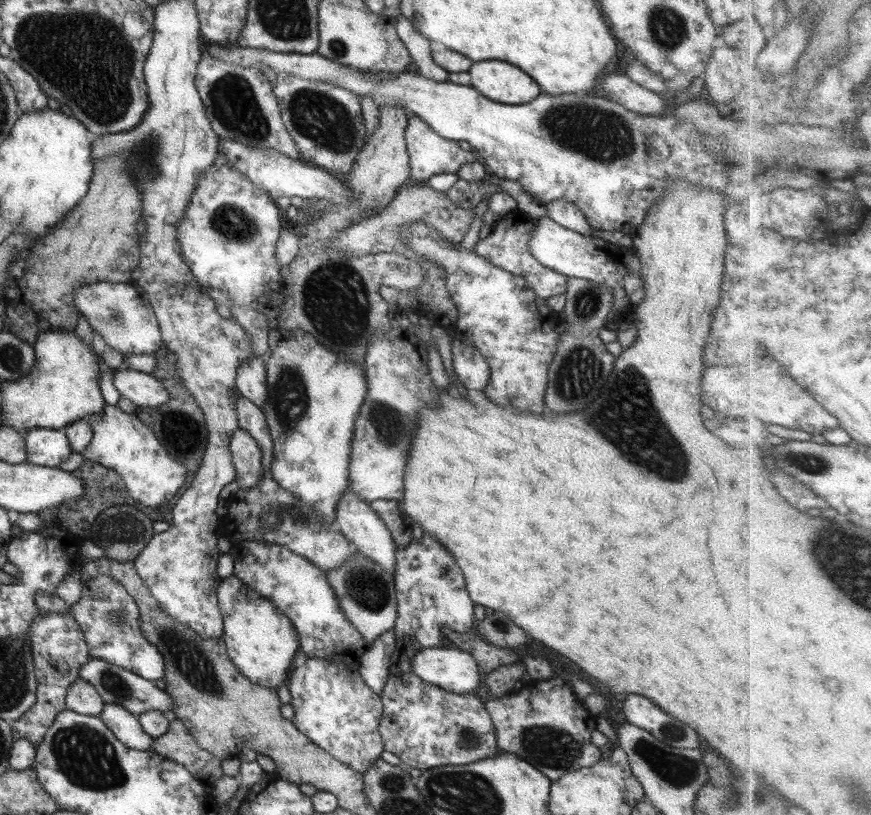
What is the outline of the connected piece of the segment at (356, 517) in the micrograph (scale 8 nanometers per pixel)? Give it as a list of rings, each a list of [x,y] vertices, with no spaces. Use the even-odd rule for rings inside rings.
[[[346,490],[342,498],[338,498],[338,504],[334,506],[334,526],[352,544],[354,550],[364,554],[366,558],[374,560],[376,564],[382,566],[382,570],[394,575],[394,562],[396,562],[396,546],[391,532],[386,527],[386,523],[372,510],[370,503],[358,498],[354,490]]]

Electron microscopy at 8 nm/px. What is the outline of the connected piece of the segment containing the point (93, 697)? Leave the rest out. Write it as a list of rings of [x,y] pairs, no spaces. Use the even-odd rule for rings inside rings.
[[[79,676],[69,687],[65,704],[67,710],[72,712],[99,717],[106,703],[96,691],[96,687]]]

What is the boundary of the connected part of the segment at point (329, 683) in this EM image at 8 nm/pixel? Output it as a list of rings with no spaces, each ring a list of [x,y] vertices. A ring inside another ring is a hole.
[[[300,658],[291,669],[287,685],[295,716],[291,722],[315,746],[352,770],[364,773],[385,751],[379,733],[383,714],[381,696],[364,683],[358,670],[322,658]]]

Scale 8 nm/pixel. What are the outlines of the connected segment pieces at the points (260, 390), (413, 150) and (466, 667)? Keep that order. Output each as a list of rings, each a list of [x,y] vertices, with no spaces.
[[[253,355],[246,359],[236,371],[235,391],[254,402],[254,405],[264,410],[268,399],[266,382],[266,361],[263,356]]]
[[[408,113],[408,126],[404,130],[404,136],[410,164],[408,183],[427,184],[434,174],[456,174],[460,166],[479,160],[475,151],[463,150],[456,141],[440,136],[416,114]]]
[[[449,645],[418,650],[410,672],[423,682],[455,694],[474,694],[484,677],[470,653]]]

